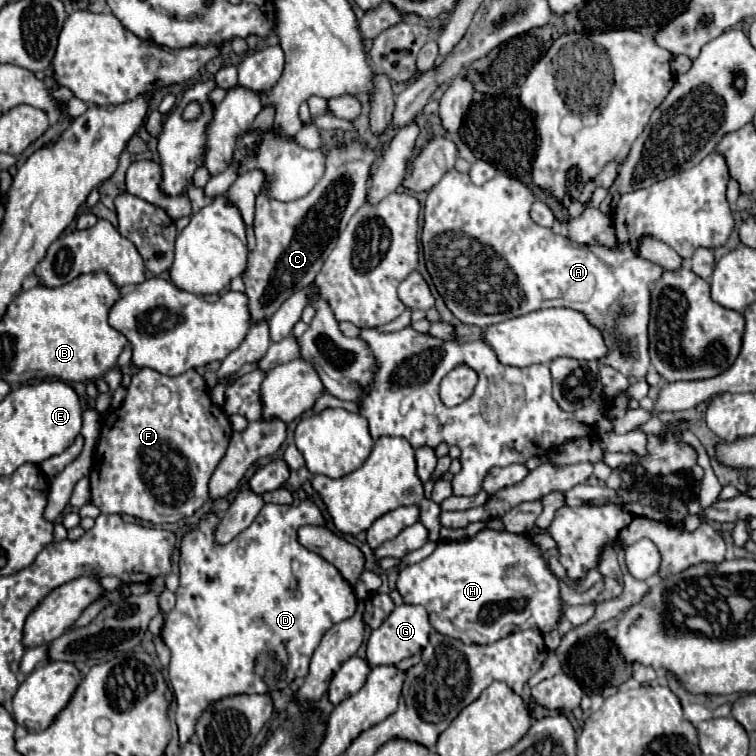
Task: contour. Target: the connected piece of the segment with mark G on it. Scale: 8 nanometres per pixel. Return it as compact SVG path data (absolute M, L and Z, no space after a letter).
M400 605L396 607L390 617L378 627L372 631L370 639L368 639L368 663L370 667L376 667L376 665L396 665L400 663L402 659L422 651L426 645L428 645L428 637L432 633L432 625L428 621L428 611L422 607L422 605Z

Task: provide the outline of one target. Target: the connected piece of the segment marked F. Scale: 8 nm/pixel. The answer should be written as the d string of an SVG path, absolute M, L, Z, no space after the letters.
M140 369L132 377L132 381L128 385L128 395L126 395L124 403L112 415L108 415L104 425L102 425L102 437L100 437L100 443L96 447L92 467L90 467L90 503L96 505L102 513L132 515L132 517L138 517L138 519L144 519L144 521L150 521L150 523L158 523L158 525L162 525L162 523L176 523L176 521L180 521L184 517L190 517L208 499L208 481L210 481L214 469L218 467L220 459L226 453L226 447L228 447L228 441L230 441L230 433L232 433L232 425L228 421L228 415L224 413L222 407L212 403L210 395L208 395L208 387L206 387L206 383L204 383L200 373L190 369L190 371L182 373L182 375L168 377L168 375L156 373L154 369Z

